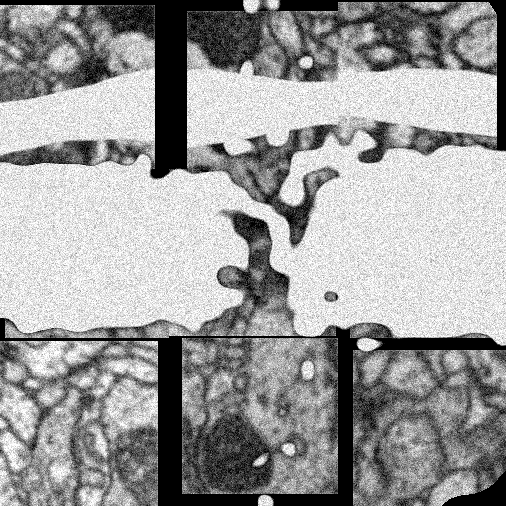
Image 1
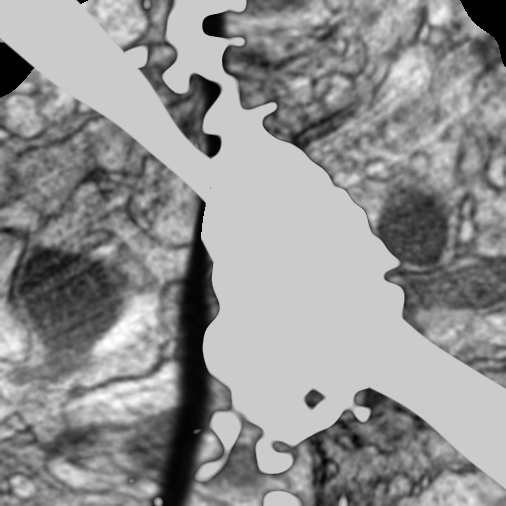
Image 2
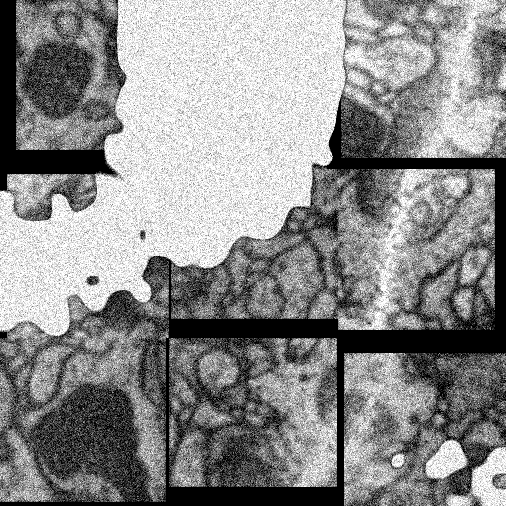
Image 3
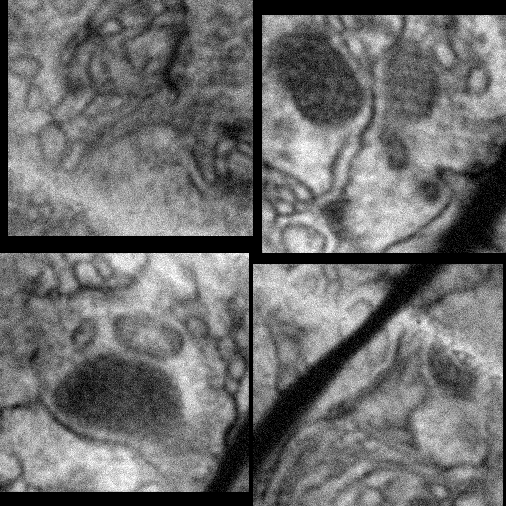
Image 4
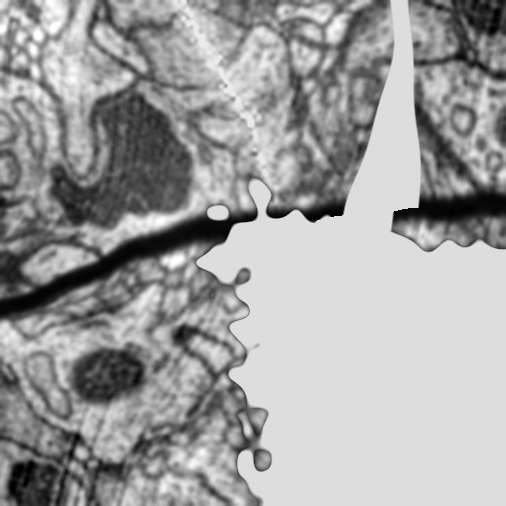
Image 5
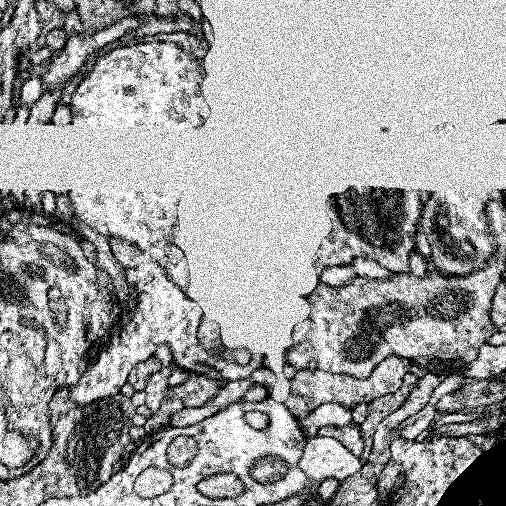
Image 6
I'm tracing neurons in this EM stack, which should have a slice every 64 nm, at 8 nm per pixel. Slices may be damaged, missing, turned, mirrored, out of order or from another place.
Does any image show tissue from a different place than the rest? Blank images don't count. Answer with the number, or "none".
none

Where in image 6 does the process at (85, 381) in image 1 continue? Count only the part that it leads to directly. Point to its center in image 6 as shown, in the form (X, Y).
(442, 326)

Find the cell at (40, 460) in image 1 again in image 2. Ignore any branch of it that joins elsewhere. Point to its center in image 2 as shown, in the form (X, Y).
(360, 469)

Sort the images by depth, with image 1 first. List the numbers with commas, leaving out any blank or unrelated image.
1, 3, 5, 2, 4, 6

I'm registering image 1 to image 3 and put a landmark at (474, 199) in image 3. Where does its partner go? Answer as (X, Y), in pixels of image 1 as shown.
(67, 496)

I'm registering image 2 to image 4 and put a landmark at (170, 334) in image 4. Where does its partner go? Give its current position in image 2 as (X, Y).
(149, 278)

